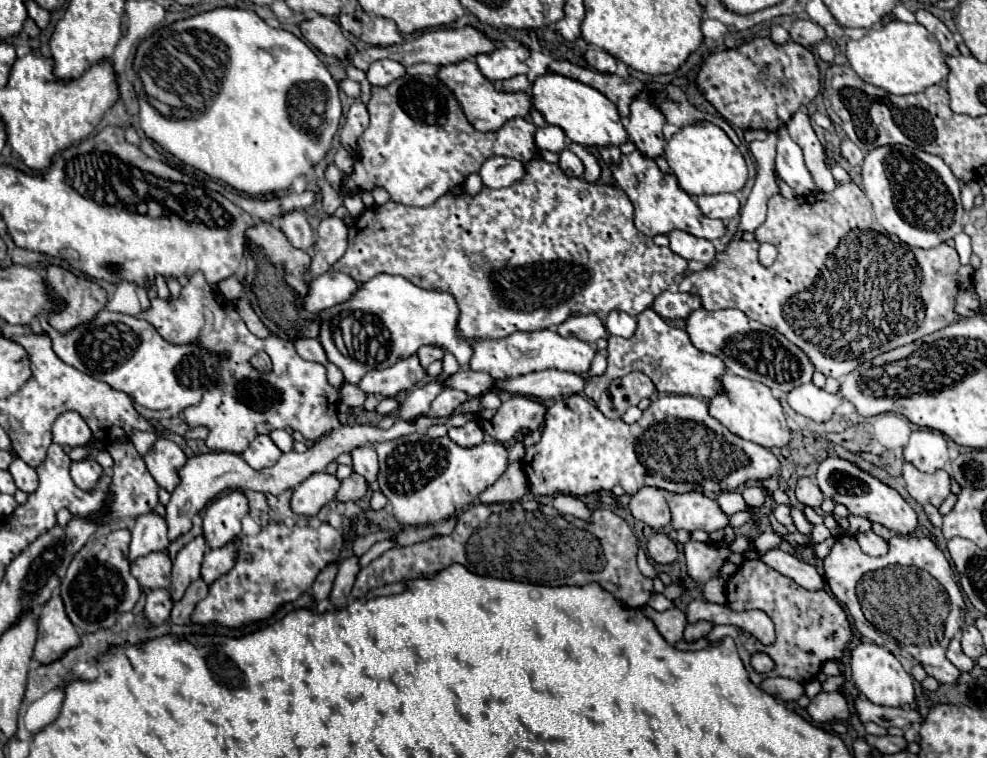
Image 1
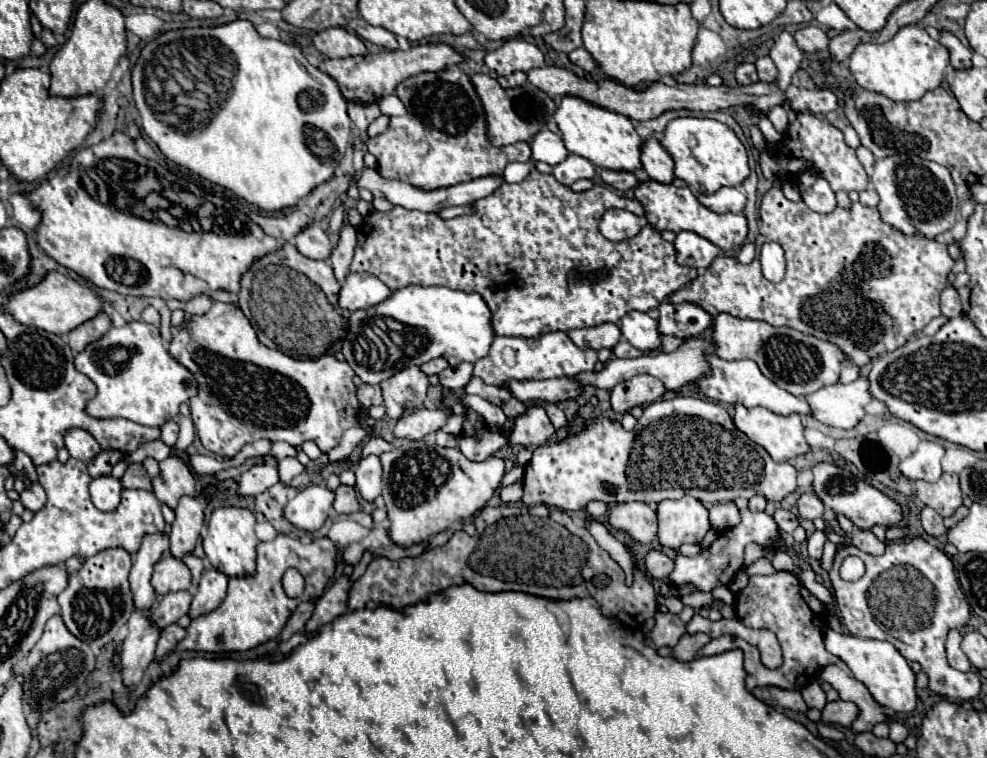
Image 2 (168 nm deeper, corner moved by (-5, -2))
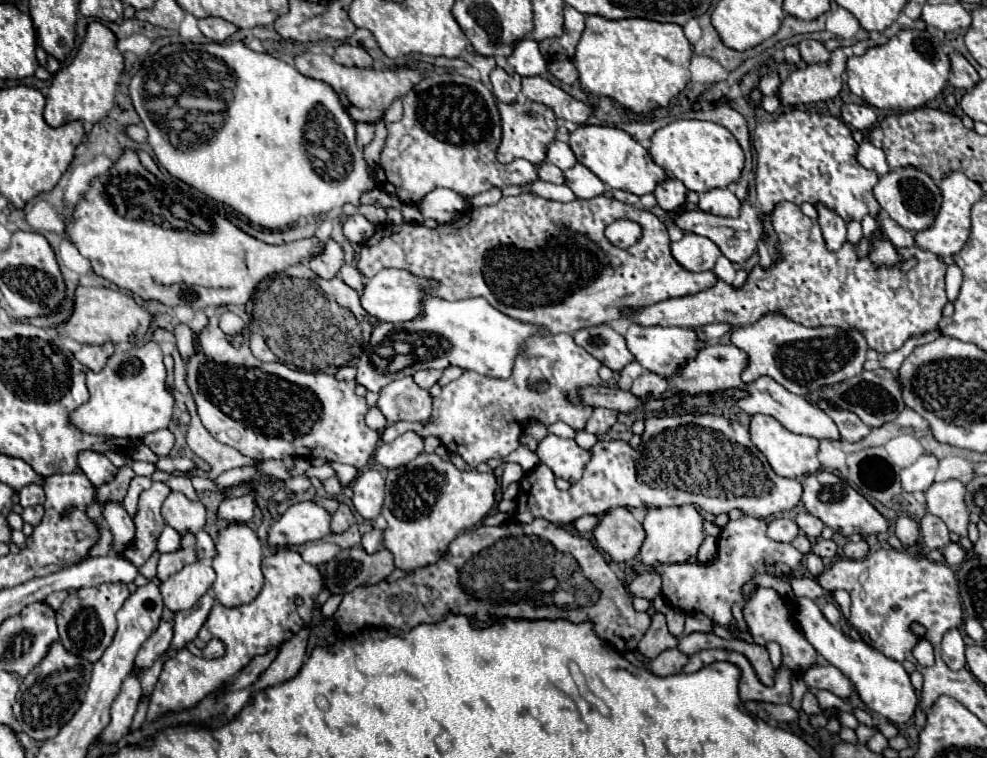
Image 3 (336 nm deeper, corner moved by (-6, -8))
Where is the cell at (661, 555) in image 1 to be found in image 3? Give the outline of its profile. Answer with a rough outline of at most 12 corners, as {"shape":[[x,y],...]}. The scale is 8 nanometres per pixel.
{"shape":[[653,569],[629,583],[629,593],[649,601],[661,593],[661,575]]}

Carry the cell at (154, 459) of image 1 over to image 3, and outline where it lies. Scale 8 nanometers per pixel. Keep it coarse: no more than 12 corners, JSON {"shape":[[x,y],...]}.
{"shape":[[179,491],[163,501],[161,515],[175,531],[199,533],[205,507]]}

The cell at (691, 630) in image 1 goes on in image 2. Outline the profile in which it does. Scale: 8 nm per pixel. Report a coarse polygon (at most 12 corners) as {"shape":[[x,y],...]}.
{"shape":[[682,635],[672,657],[692,661],[708,635]]}

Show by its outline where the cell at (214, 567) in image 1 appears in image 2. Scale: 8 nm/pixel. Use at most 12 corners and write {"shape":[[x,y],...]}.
{"shape":[[208,569],[192,597],[188,617],[222,603],[228,577]]}

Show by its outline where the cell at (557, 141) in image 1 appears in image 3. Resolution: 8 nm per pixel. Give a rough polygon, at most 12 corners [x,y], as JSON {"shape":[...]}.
{"shape":[[561,141],[549,143],[547,163],[569,169],[577,163],[573,151]]}

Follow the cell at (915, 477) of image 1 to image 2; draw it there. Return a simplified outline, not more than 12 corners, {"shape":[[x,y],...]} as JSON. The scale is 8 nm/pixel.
{"shape":[[956,473],[916,481],[916,497],[952,517],[962,505]]}

